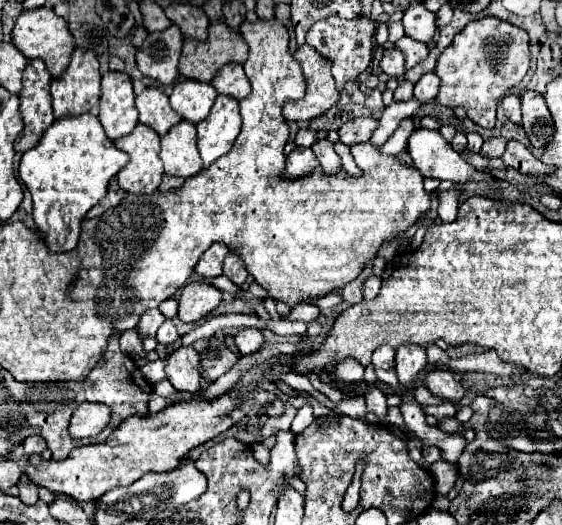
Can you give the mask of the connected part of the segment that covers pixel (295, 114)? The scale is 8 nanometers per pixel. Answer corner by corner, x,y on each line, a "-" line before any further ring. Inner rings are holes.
312,46
298,48
294,52
294,60
298,60
304,72
306,96
298,102
288,102
282,114
288,122
308,122
326,114
340,100
340,94
334,86
330,62
322,58

